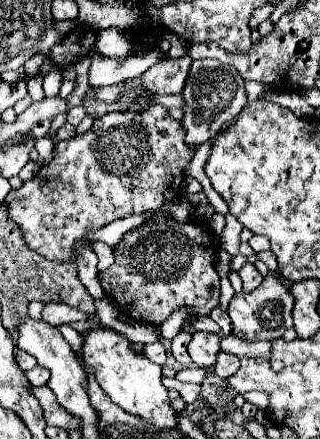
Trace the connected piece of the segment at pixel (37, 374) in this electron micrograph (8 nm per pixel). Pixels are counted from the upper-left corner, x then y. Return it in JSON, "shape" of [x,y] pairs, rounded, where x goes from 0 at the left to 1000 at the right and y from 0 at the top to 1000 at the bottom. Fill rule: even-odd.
{"shape":[[[106,836],[106,841],[81,845],[81,859],[88,859],[94,877],[125,882],[125,877],[144,877],[144,868],[150,868],[150,845],[144,845],[138,836]]]}

